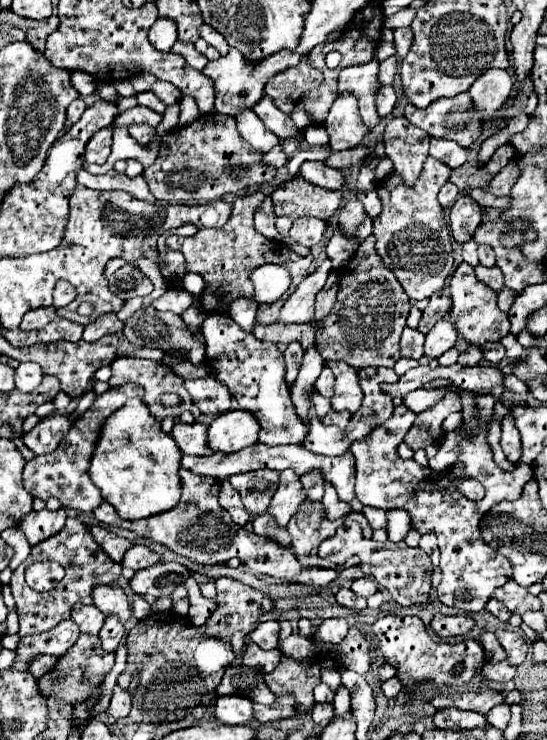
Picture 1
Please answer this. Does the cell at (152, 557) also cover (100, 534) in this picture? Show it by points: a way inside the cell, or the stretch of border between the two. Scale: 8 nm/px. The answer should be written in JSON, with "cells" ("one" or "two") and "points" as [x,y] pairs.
{"cells":"two","points":[[121,563],[123,557],[126,555],[126,552],[130,548],[132,548],[132,546],[135,545]]}

